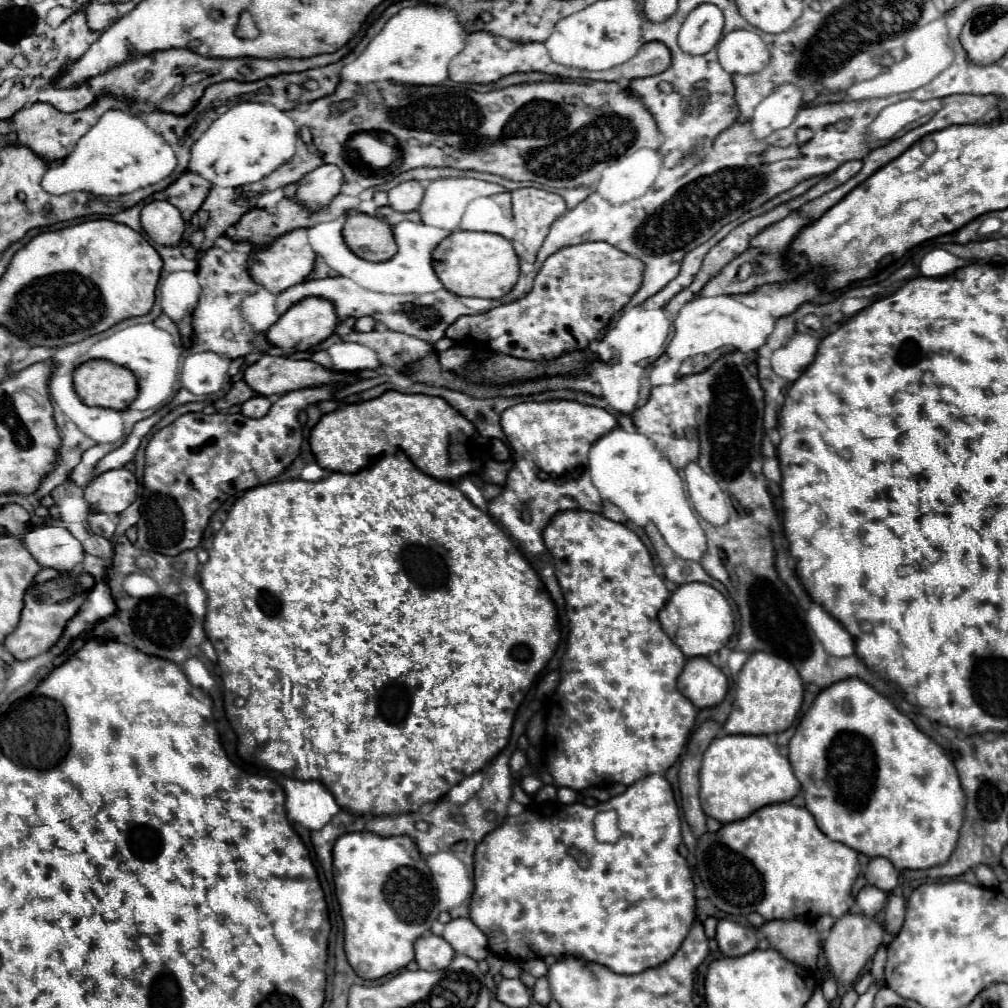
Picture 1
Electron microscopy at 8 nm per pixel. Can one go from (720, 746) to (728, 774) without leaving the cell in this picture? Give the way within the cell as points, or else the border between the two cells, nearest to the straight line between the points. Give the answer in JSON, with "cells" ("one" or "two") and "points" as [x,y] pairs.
{"cells":"one","points":[[727,761]]}

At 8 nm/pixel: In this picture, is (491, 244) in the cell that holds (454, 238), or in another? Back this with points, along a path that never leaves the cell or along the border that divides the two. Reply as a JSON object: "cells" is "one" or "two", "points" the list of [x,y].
{"cells":"one","points":[[474,240]]}

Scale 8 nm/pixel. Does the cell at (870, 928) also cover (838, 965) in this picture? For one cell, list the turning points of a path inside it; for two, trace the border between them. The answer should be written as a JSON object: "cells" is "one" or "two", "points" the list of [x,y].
{"cells":"one","points":[[853,957]]}

